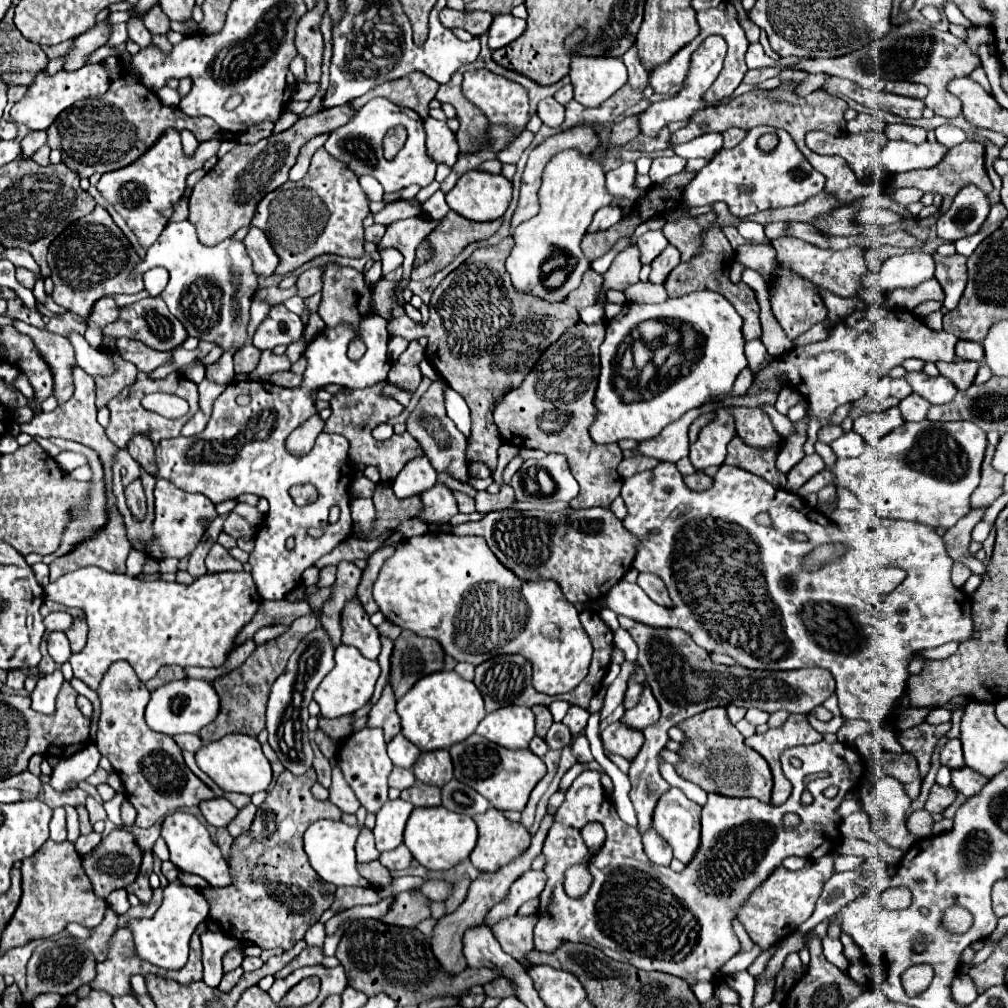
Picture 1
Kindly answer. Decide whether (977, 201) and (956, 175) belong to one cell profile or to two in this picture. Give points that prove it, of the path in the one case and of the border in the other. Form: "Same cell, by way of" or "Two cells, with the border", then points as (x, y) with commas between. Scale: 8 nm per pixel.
Two cells, with the border (940, 217), (949, 210), (959, 190), (962, 190), (969, 184), (975, 184), (977, 188), (980, 188), (988, 195)

